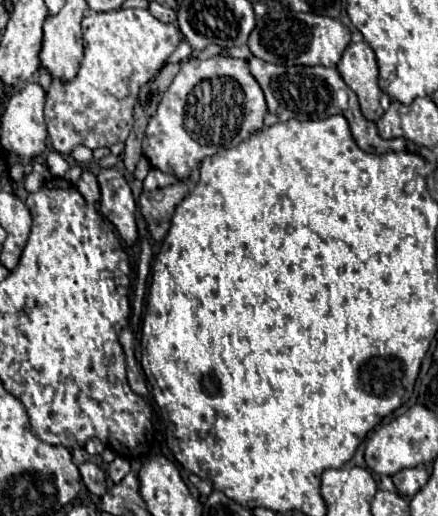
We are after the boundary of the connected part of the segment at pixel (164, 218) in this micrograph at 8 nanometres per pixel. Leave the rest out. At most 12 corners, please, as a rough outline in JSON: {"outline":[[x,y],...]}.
{"outline":[[187,183],[143,191],[139,209],[155,241],[161,241]]}

